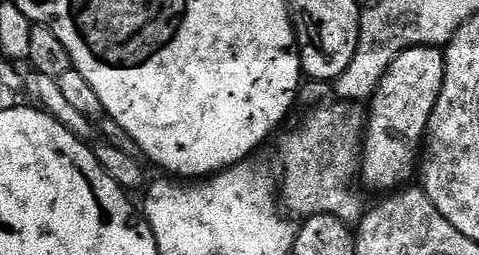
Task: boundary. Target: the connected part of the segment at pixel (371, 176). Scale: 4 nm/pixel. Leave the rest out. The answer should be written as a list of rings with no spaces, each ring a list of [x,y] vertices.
[[[435,46],[406,48],[386,65],[383,77],[371,93],[371,113],[366,113],[365,135],[361,140],[363,180],[369,187],[395,190],[404,183],[402,180],[406,176],[416,175],[417,157],[421,152],[427,123],[441,91],[439,82],[445,78],[439,52],[440,49]]]

